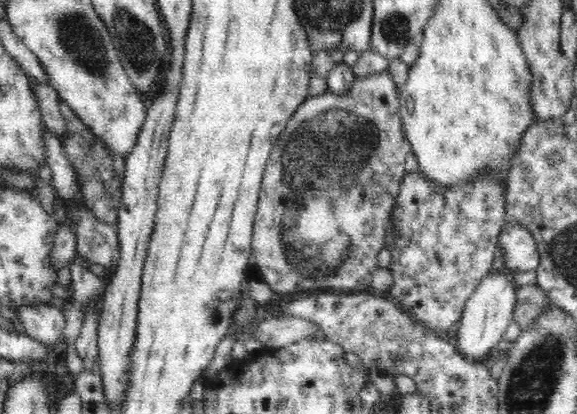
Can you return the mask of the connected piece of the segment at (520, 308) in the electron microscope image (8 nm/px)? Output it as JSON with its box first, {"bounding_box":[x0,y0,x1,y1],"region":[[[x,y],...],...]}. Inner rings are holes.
{"bounding_box":[513,284,550,329],"region":[[[527,284],[516,290],[516,306],[513,321],[521,328],[528,329],[534,325],[548,307],[550,298],[537,284]]]}

